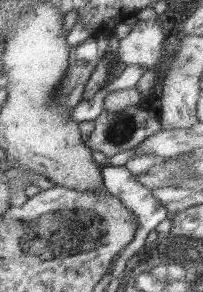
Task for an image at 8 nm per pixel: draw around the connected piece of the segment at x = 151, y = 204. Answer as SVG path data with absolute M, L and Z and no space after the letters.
M107 165L102 168L103 186L109 191L115 198L118 198L135 216L137 216L137 228L133 240L125 246L124 252L116 260L117 267L113 267L111 276L113 274L121 274L123 272L123 258L125 256L133 256L137 254L138 250L141 250L142 246L145 246L145 238L149 236L151 230L155 230L161 222L167 220L168 210L163 206L152 193L152 189L142 185L137 180L137 177L133 175L126 167L123 166L111 166Z

